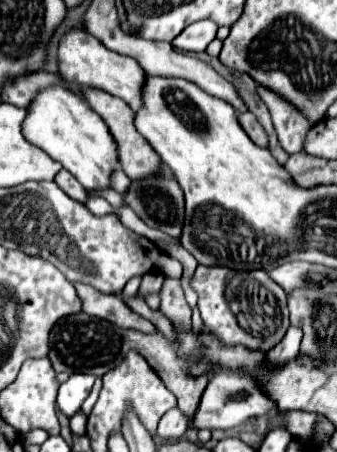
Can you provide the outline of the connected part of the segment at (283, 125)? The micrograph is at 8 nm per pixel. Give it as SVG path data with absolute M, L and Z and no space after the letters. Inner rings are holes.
M258 86L258 94L266 102L270 114L272 114L272 122L278 132L282 148L288 154L300 152L304 146L304 140L306 140L306 132L310 130L306 118L302 118L302 114L298 114L298 110L294 110L294 106L290 106L282 98L278 98L278 94L274 94L266 88L260 88L260 86Z

